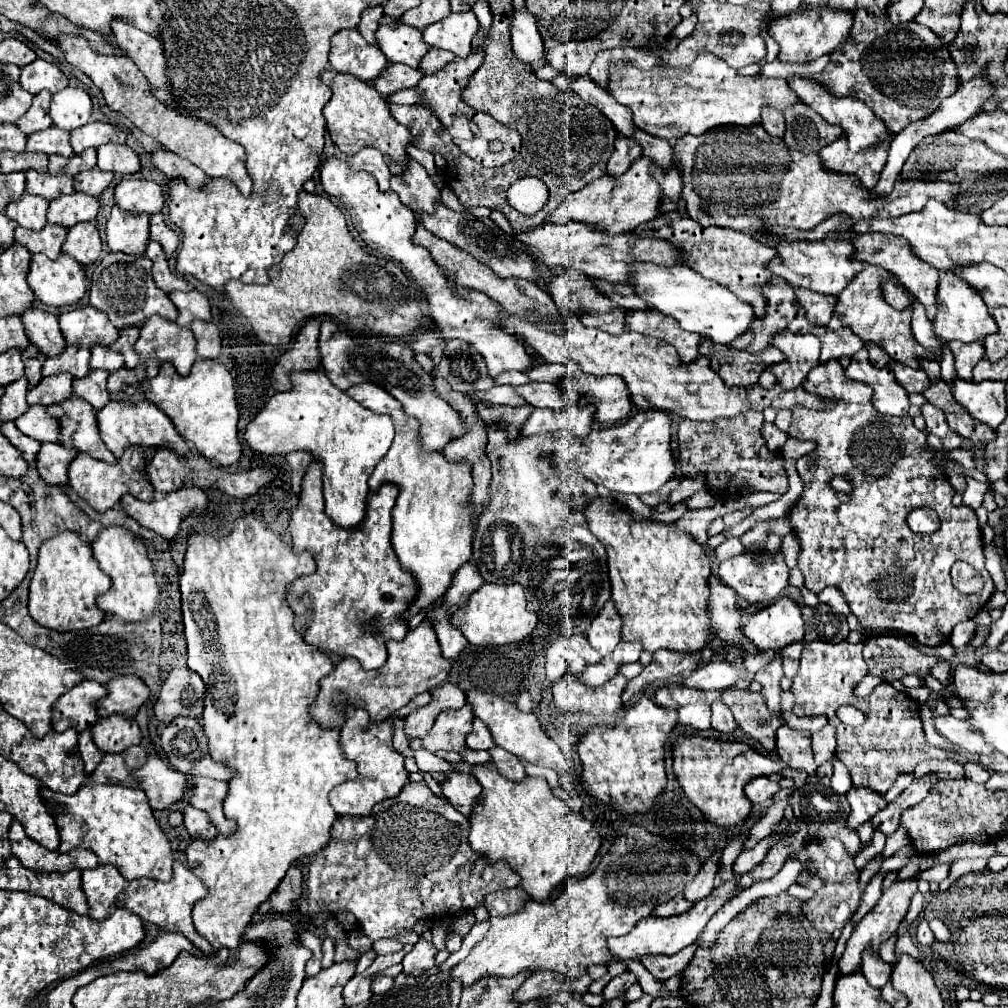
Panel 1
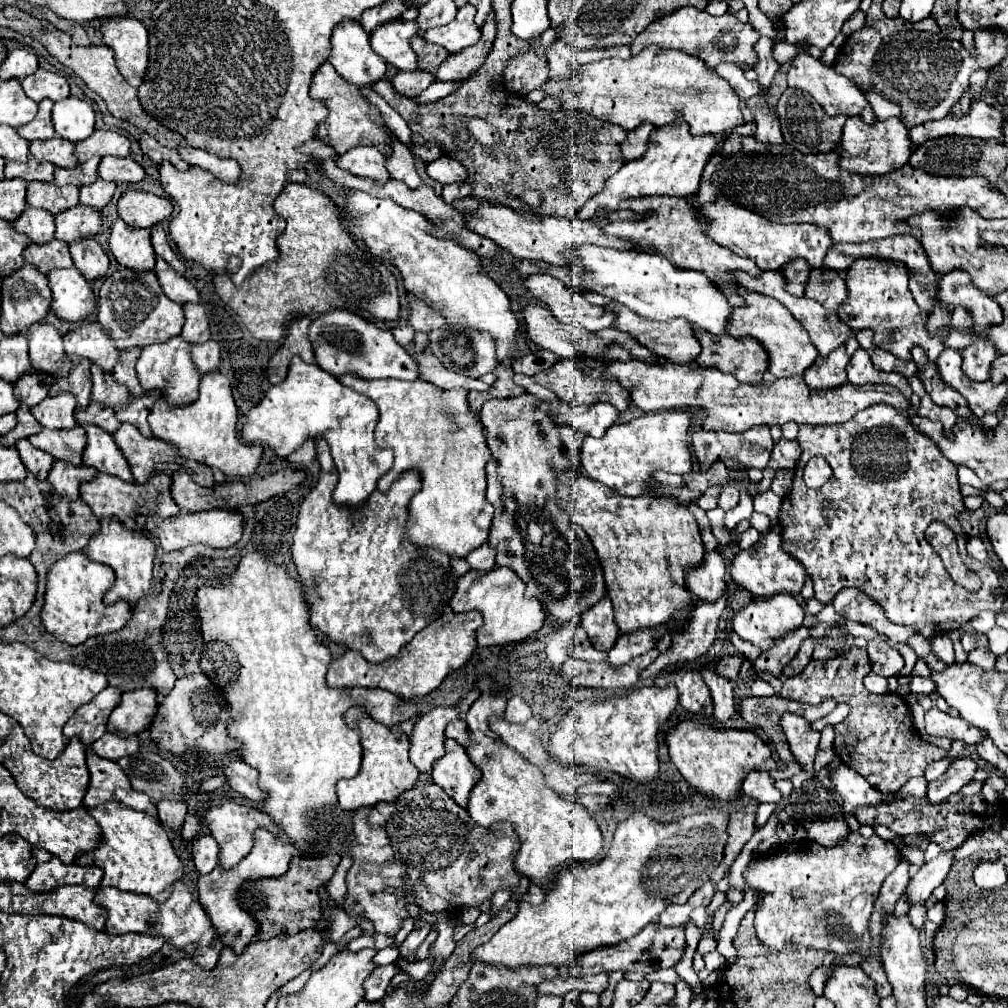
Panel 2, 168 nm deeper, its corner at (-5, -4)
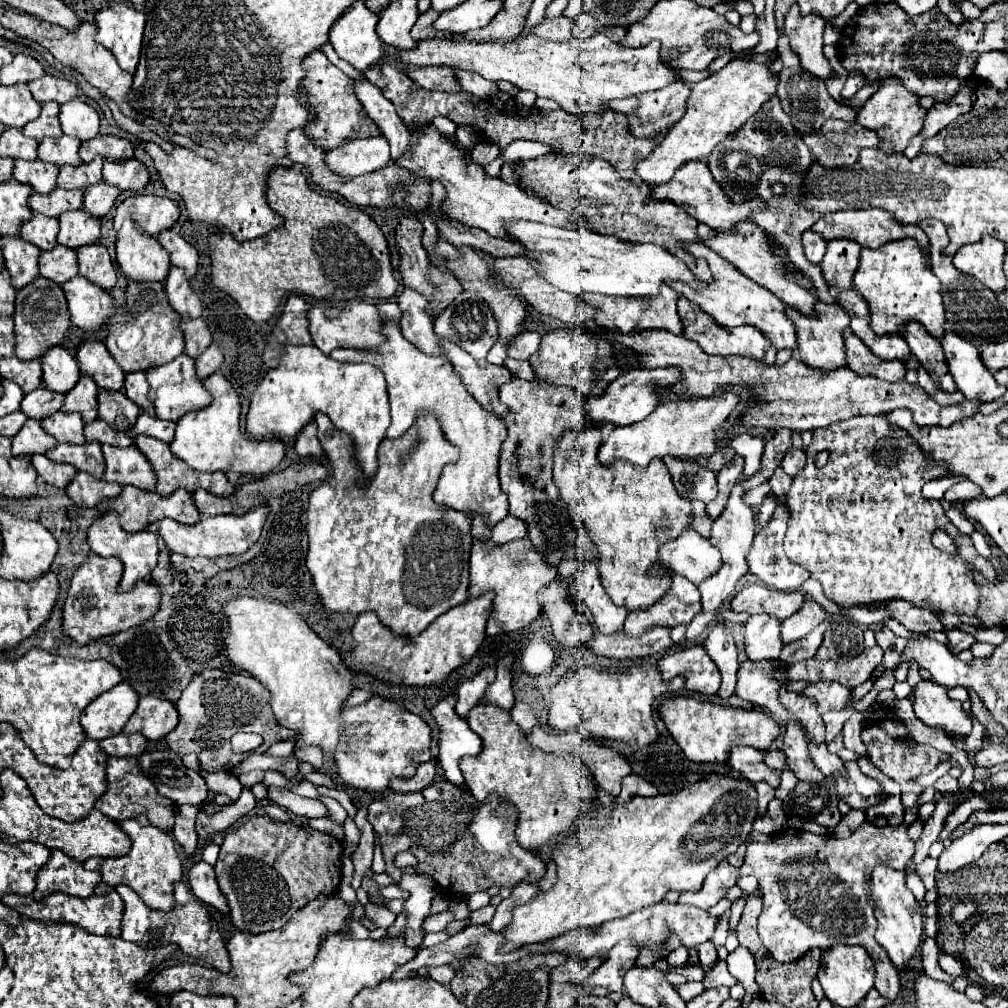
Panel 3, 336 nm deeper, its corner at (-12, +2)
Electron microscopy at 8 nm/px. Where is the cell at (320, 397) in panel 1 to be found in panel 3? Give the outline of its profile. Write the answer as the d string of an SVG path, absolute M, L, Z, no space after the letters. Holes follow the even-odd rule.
M289 345L279 367L271 369L251 395L245 431L251 439L273 439L279 435L297 439L317 411L329 415L331 423L353 439L363 479L371 479L377 471L377 447L391 423L383 373L369 363L333 361L315 345Z

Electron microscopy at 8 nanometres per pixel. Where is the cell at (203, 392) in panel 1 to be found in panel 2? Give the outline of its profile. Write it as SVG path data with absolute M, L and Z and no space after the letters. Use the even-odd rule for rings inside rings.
M206 373L200 379L200 397L192 405L172 407L160 399L150 413L150 427L154 437L164 439L170 445L178 447L182 457L194 459L202 465L220 469L228 477L248 477L252 475L262 459L264 447L246 445L236 435L236 403L230 391L230 381L222 373Z

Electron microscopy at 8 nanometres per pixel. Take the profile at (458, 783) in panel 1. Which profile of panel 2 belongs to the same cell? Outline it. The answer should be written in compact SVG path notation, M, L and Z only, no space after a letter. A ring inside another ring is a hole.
M444 739L444 757L440 757L432 767L432 779L442 787L460 807L466 807L468 793L480 779L478 767L466 755L466 749L454 739Z

